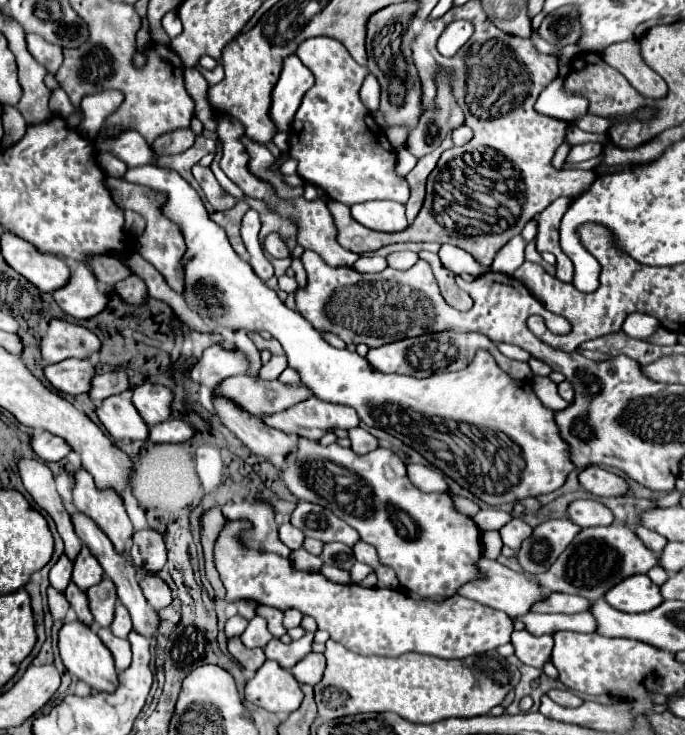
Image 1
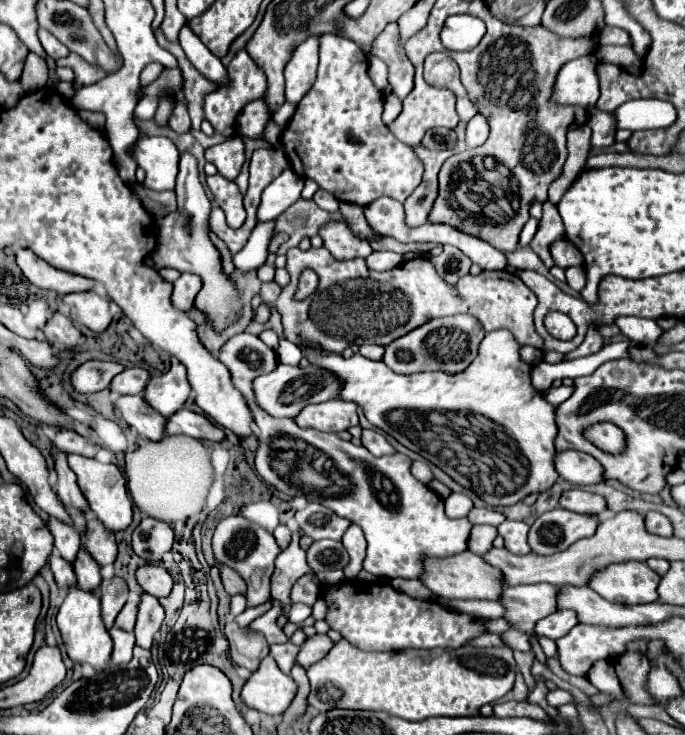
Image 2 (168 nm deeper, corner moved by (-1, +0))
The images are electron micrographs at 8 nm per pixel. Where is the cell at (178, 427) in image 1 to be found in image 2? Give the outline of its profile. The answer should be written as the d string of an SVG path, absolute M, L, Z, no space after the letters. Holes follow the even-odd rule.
M180 409L174 413L168 423L166 423L166 433L168 435L188 435L194 439L202 441L222 441L224 439L224 429L216 427L208 417L194 413L190 409Z

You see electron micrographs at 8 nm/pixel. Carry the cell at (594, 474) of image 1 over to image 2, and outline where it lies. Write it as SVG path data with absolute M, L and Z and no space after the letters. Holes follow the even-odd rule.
M574 449L556 453L554 465L558 475L574 485L594 485L602 481L602 465L588 453Z

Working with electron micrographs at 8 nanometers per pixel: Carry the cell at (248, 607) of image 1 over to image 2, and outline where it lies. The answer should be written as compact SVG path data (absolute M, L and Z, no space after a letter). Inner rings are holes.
M232 515L222 519L216 525L214 537L212 537L212 549L214 557L220 565L228 565L234 569L248 585L248 607L256 607L268 601L270 597L270 573L274 571L274 559L280 553L280 547L276 545L276 539L266 529L250 523L242 515Z

